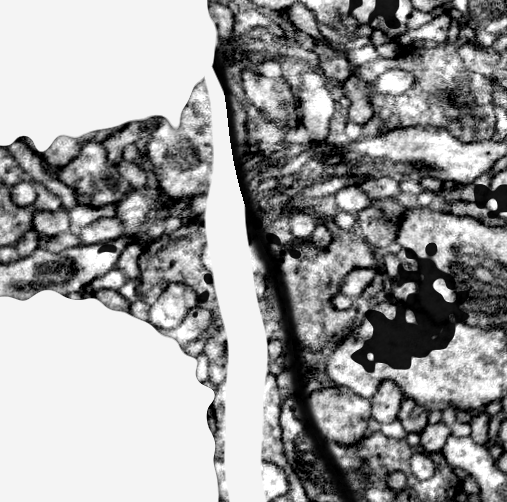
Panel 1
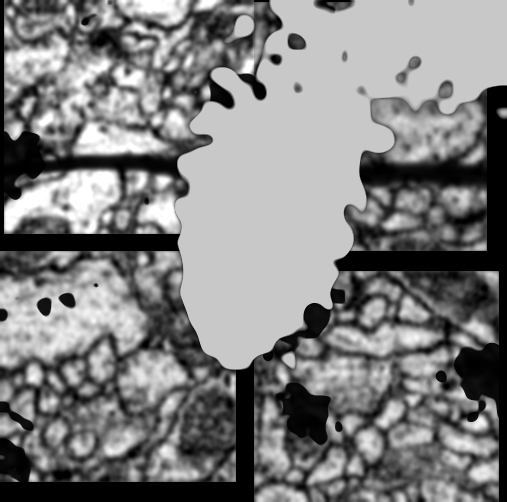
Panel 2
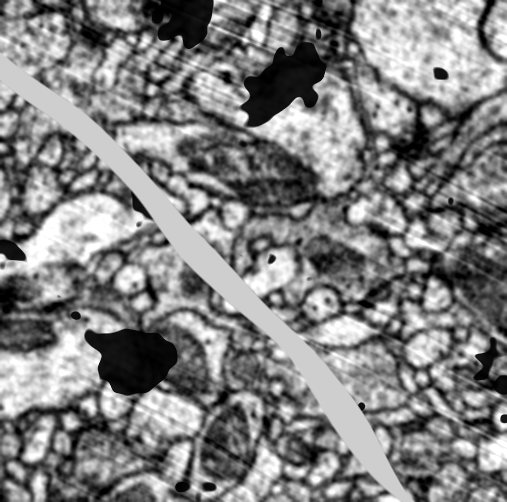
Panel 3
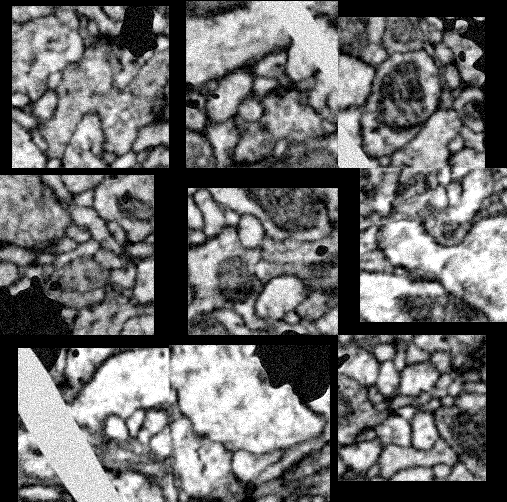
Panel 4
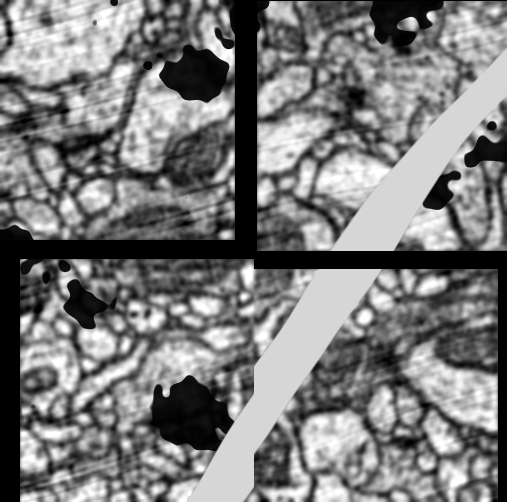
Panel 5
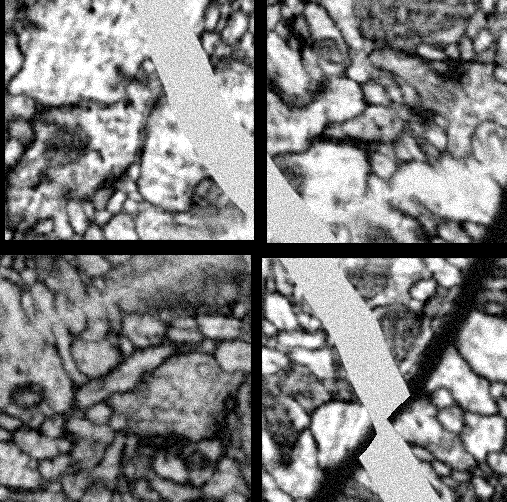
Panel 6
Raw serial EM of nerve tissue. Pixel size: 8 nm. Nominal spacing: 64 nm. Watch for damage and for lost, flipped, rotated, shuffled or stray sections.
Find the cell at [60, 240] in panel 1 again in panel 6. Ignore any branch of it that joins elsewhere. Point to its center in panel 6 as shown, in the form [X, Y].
[89, 260]

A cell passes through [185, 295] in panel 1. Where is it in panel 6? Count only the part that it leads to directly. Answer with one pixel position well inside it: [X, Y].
[213, 327]

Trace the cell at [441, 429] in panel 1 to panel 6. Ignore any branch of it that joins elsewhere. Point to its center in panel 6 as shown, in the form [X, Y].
[453, 420]

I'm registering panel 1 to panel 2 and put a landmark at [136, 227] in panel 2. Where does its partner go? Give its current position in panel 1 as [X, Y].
[376, 269]

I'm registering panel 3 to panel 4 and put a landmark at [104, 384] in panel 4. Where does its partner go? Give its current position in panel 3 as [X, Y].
[61, 226]

